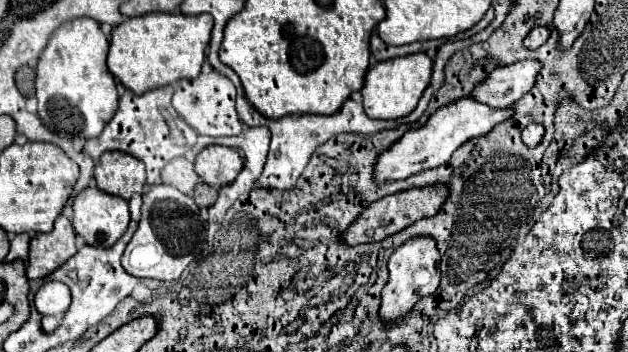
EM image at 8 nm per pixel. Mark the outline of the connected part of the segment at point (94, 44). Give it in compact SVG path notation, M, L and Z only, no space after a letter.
M75 18L61 24L49 38L37 64L37 100L39 118L49 130L65 138L95 138L117 112L117 88L105 58L109 40L93 18Z

